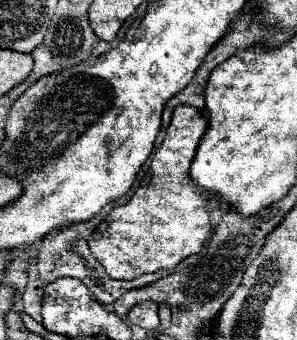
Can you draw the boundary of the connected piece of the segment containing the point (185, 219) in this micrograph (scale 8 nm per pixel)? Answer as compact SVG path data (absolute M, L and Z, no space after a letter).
M179 105L173 111L171 125L167 129L167 135L165 135L161 147L155 151L155 155L151 159L149 181L143 183L125 205L113 209L107 215L107 219L91 233L91 237L89 237L91 253L101 261L101 265L107 269L107 273L113 279L133 279L143 273L153 273L159 269L173 269L185 257L199 253L203 249L205 241L209 241L213 237L213 225L209 221L209 215L215 209L219 209L219 201L215 197L211 197L209 191L195 185L189 175L191 161L195 157L195 151L197 151L197 145L199 145L203 133L207 131L207 123L209 123L207 117L197 107Z

